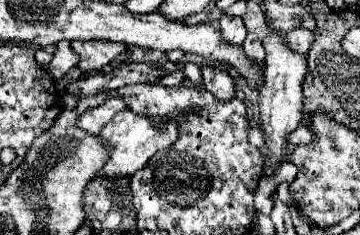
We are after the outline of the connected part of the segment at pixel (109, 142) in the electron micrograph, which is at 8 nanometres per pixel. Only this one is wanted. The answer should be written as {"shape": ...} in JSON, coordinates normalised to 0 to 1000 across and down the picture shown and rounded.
{"shape":[[[339,468],[339,477],[328,477],[328,494],[317,494],[283,545],[283,562],[267,587],[272,587],[278,613],[289,613],[294,630],[306,630],[300,681],[294,681],[289,715],[278,732],[267,732],[267,749],[272,757],[300,757],[300,766],[361,757],[372,732],[406,715],[406,698],[417,689],[417,672],[439,638],[467,630],[494,587],[494,536],[483,536],[483,519],[467,519],[456,536],[456,553],[439,553],[406,494],[383,494],[367,468]]]}

